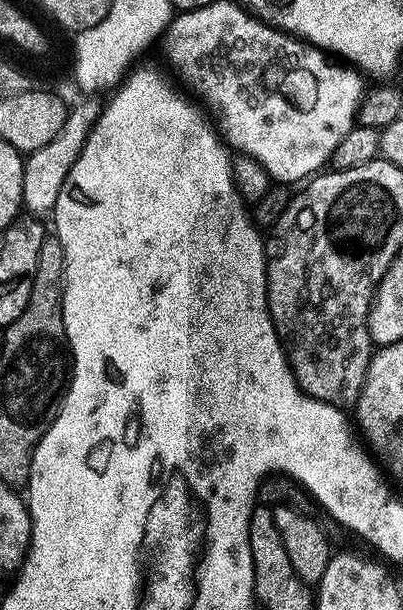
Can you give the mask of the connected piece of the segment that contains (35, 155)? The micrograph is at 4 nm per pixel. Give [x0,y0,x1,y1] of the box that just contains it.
[23,98,101,218]

